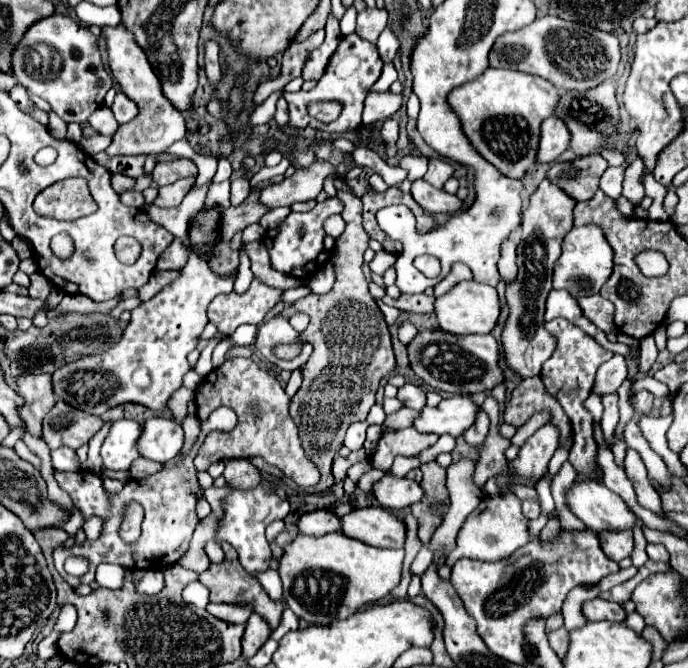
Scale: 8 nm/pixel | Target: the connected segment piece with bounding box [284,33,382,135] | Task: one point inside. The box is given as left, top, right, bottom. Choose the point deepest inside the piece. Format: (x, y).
(355, 67)

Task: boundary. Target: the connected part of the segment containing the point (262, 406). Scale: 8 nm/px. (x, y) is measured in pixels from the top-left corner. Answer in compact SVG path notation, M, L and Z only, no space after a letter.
M230 357L224 361L222 367L210 371L196 387L194 403L200 421L206 421L210 411L214 411L220 405L234 409L238 415L238 425L234 431L208 435L208 439L200 447L198 457L194 459L198 471L206 471L214 461L250 459L258 455L270 465L278 467L300 487L312 487L320 481L320 471L316 469L316 465L312 465L312 461L308 461L302 441L298 437L296 423L288 415L290 397L284 393L280 381L268 371L260 369L252 359Z

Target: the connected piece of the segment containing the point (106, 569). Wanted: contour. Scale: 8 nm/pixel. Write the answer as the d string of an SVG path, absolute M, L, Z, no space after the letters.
M100 565L96 569L96 583L100 587L108 587L108 589L120 589L124 581L124 573L122 567L112 567L112 565Z

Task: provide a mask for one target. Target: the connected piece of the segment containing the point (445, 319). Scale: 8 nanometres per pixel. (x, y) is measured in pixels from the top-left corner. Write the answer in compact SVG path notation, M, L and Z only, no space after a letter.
M462 281L452 291L436 299L436 315L442 331L454 335L470 335L470 333L488 335L496 327L496 321L500 317L498 293L490 285L476 283L476 281Z

